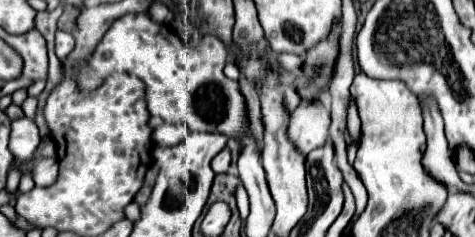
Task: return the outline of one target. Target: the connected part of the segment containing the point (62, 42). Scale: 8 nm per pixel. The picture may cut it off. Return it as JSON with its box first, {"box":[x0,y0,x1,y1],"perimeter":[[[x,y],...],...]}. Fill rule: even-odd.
{"box":[56,32,76,60],"perimeter":[[[58,32],[56,34],[56,56],[60,60],[64,60],[72,50],[74,50],[76,42],[74,42],[74,36],[68,34],[68,32]]]}

